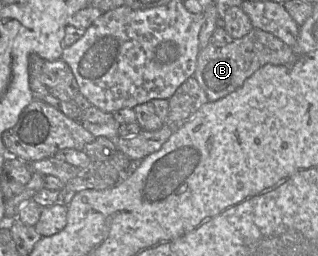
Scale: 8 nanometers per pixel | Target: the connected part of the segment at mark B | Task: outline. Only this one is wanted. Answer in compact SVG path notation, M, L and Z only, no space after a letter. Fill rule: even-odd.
M254 28L245 36L224 46L209 43L200 49L197 57L195 79L209 101L217 101L241 87L244 81L267 64L284 65L294 58L291 47L273 34Z

